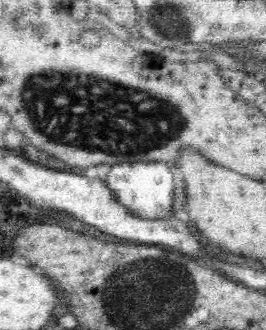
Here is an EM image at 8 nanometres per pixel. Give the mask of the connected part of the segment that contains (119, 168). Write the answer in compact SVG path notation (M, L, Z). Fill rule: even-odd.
M140 160L138 162L111 165L104 184L130 213L145 219L165 219L172 214L174 196L174 174L172 165L162 161Z

